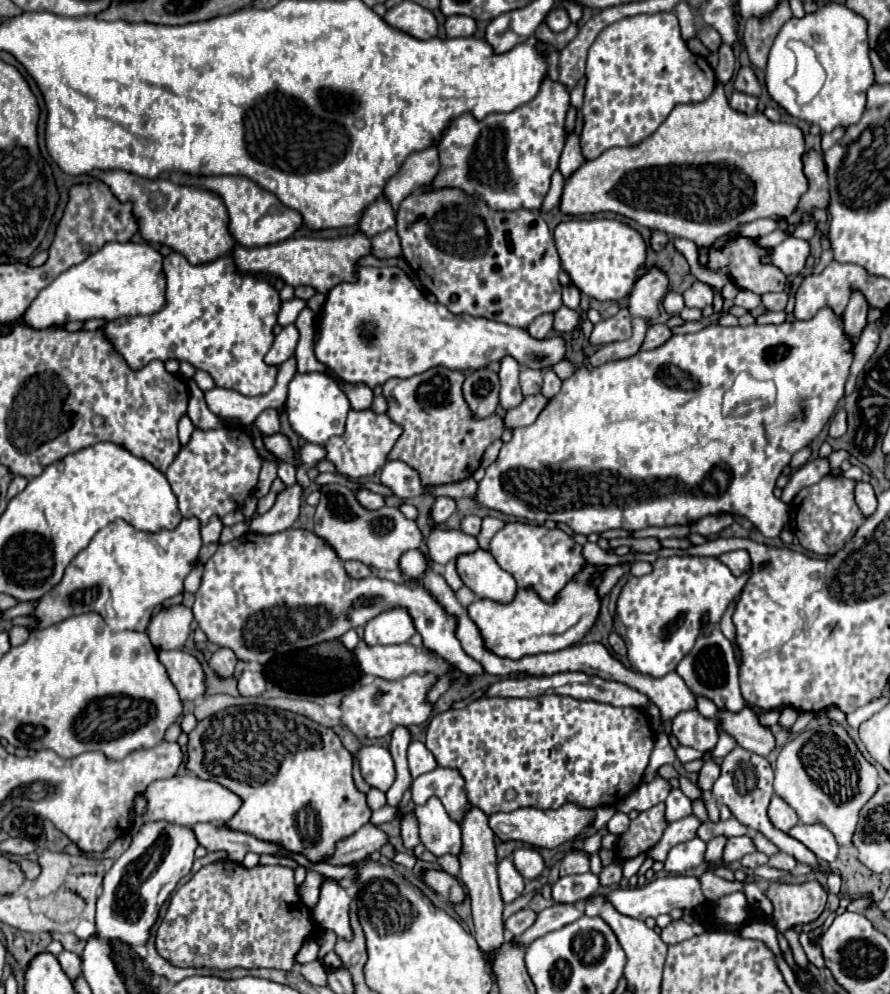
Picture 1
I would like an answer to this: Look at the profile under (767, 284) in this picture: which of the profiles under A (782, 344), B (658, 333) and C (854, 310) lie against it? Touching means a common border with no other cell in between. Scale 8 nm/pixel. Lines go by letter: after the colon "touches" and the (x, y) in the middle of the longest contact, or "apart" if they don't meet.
A: apart
B: apart
C: apart

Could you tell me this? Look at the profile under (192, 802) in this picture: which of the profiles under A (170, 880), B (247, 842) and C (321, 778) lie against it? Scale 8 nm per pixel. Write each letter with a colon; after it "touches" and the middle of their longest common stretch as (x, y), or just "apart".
A: touches (169, 821)
B: touches (211, 822)
C: touches (223, 786)

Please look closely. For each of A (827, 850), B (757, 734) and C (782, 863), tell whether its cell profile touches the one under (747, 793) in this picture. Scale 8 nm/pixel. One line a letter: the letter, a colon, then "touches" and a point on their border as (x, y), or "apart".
A: touches (807, 848)
B: touches (751, 750)
C: touches (790, 854)

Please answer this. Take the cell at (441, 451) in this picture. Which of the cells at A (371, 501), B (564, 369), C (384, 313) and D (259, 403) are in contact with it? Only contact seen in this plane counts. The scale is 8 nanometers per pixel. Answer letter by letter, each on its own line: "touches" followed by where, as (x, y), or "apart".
A: apart
B: apart
C: touches (425, 371)
D: apart

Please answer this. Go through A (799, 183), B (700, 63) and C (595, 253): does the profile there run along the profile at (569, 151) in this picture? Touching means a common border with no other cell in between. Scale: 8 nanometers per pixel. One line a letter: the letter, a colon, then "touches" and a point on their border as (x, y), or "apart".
A: touches (575, 169)
B: touches (580, 147)
C: apart

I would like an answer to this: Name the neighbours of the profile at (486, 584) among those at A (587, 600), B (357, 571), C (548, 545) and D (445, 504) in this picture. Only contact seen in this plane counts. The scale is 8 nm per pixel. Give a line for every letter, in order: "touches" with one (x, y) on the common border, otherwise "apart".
A: touches (499, 601)
B: apart
C: touches (503, 568)
D: apart

